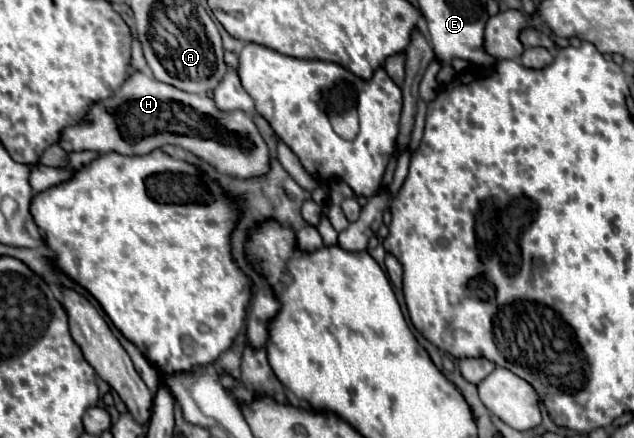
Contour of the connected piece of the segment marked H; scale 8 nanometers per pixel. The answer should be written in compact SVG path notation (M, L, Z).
M134 73L124 81L124 85L108 99L94 103L90 107L90 113L86 117L88 125L72 125L66 127L60 135L60 147L68 153L72 151L98 151L98 153L122 153L122 155L146 155L152 149L158 149L166 143L180 145L194 153L196 157L208 161L214 165L220 173L232 175L232 177L254 177L264 175L268 171L268 145L258 133L252 117L248 117L242 111L218 111L214 107L214 101L208 95L192 95L186 91L180 91L176 87L170 87L166 83L160 83L156 79L146 77L144 73Z

